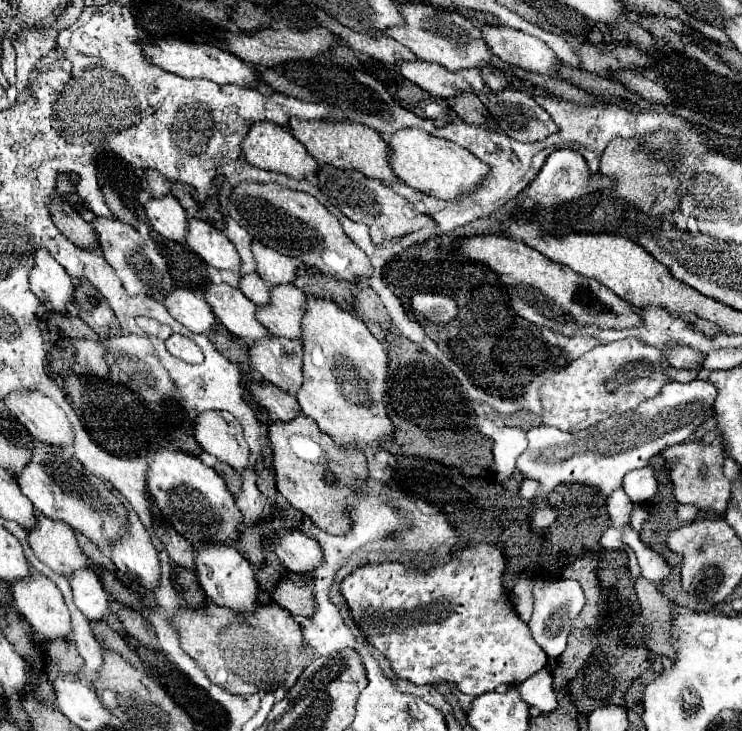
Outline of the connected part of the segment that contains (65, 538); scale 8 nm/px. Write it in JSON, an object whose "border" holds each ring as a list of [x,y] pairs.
{"border":[[[38,514],[38,526],[28,532],[30,546],[40,562],[50,566],[60,576],[70,578],[74,570],[94,570],[94,564],[82,554],[74,530],[62,522]]]}

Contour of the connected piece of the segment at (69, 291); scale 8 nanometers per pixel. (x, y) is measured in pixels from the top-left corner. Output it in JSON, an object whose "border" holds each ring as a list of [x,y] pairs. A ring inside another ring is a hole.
{"border":[[[38,248],[36,264],[30,272],[30,288],[50,310],[78,316],[74,296],[76,288],[72,284],[72,278],[44,248]]]}

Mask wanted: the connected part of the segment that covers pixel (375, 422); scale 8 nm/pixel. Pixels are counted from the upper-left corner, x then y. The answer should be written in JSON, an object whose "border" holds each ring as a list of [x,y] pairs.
{"border":[[[308,296],[306,314],[302,320],[302,340],[304,340],[304,386],[298,390],[296,398],[306,416],[310,416],[322,432],[334,436],[342,448],[358,448],[364,442],[372,450],[382,450],[382,442],[394,438],[394,422],[386,412],[388,400],[388,352],[380,344],[366,324],[352,312],[340,308],[334,302]]]}

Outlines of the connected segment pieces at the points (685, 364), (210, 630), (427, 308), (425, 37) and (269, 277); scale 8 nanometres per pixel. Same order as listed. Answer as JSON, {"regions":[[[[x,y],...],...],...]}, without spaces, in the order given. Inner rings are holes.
{"regions":[[[[678,346],[676,350],[672,350],[670,362],[672,362],[674,368],[690,368],[690,366],[696,366],[700,362],[700,354],[690,350],[690,348]]],[[[208,602],[202,610],[192,610],[186,606],[186,610],[182,610],[182,614],[174,618],[174,622],[182,636],[182,648],[196,660],[196,664],[208,674],[208,678],[214,684],[218,684],[220,688],[224,688],[226,692],[234,696],[246,698],[246,696],[258,694],[260,690],[266,690],[266,692],[276,690],[278,686],[284,686],[286,690],[290,690],[294,686],[294,680],[298,680],[302,670],[314,658],[314,654],[310,654],[310,646],[304,644],[302,626],[296,624],[296,620],[292,618],[288,610],[276,604],[260,606],[254,614],[238,614],[238,612],[232,612],[232,610],[226,610]],[[262,668],[268,668],[266,676],[262,674]]],[[[422,292],[410,298],[410,308],[418,316],[424,316],[432,322],[450,322],[456,318],[458,306],[450,296]]],[[[402,4],[400,12],[406,20],[406,26],[388,28],[388,30],[384,30],[384,34],[398,40],[404,46],[408,46],[418,58],[422,58],[426,62],[438,62],[450,72],[482,68],[482,66],[490,64],[494,54],[490,48],[486,48],[486,42],[482,40],[482,30],[478,26],[474,26],[462,14],[458,14],[454,10],[432,8],[426,4]]],[[[256,242],[252,244],[252,252],[256,258],[256,270],[258,276],[270,284],[270,286],[280,286],[280,284],[292,284],[296,280],[296,270],[298,264],[294,258],[282,256],[272,248],[266,248],[264,244]]]]}

